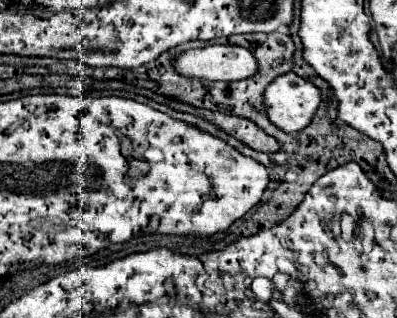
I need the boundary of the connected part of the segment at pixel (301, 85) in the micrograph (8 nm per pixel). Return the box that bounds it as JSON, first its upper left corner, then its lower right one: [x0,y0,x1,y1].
[264,73,320,133]

